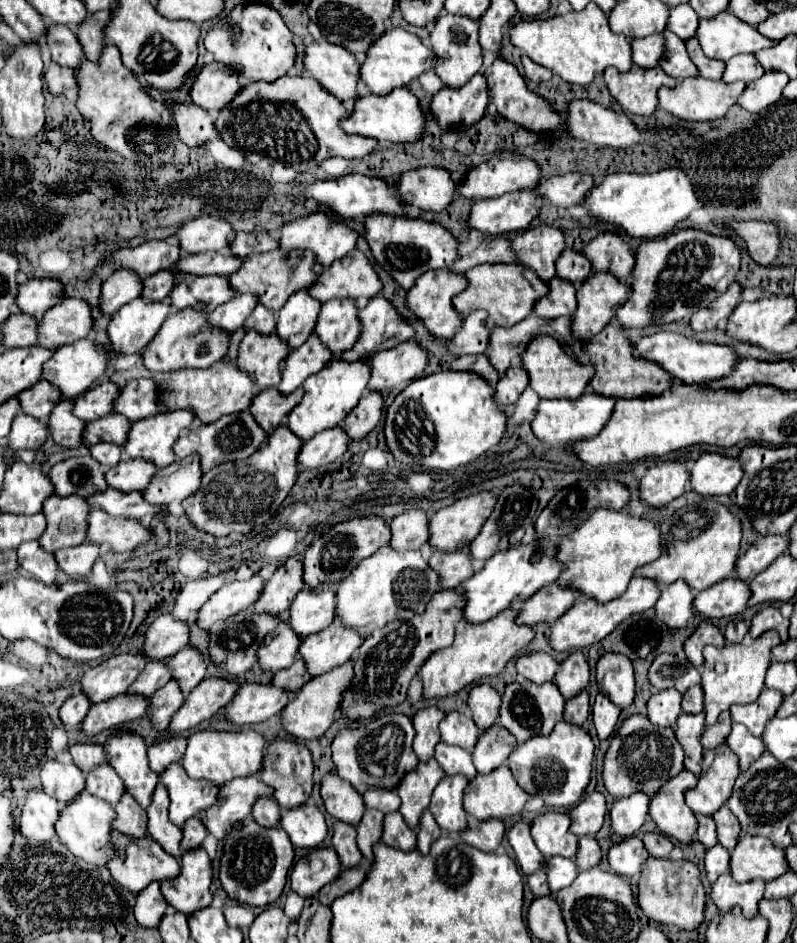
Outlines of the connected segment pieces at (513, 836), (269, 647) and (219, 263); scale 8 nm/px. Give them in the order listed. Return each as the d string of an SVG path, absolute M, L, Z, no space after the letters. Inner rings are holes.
M515 822L513 828L507 832L507 840L515 850L517 864L525 876L541 870L545 866L543 854L537 850L531 838L531 826L527 822Z
M279 624L269 636L265 636L257 652L259 668L277 672L291 666L297 660L297 644L301 644L301 638L295 636L293 628L289 628L289 624Z
M203 252L203 254L183 256L175 268L181 274L197 274L197 276L221 274L221 276L229 276L229 272L237 272L237 266L241 266L241 260L237 260L237 256L233 256L233 254L223 256L221 252Z

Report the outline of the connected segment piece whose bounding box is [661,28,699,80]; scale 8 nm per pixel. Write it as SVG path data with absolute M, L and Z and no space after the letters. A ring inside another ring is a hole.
M665 28L663 36L665 36L665 60L661 60L663 72L677 80L697 76L699 72L697 72L695 64L691 62L691 58L687 56L683 40L677 38L669 28Z

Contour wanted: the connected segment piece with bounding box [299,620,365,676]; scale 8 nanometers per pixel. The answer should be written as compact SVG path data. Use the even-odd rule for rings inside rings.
M335 620L325 630L305 636L299 654L305 660L309 674L319 676L327 670L341 666L343 662L351 660L353 652L365 642L365 638L359 632L353 632L353 628L345 628L341 620Z

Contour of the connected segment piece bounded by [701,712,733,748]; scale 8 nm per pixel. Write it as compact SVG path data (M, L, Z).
M723 712L723 714L719 716L717 724L705 728L705 732L703 732L703 736L701 736L703 748L715 748L717 744L723 744L725 738L727 738L727 734L731 732L731 724L733 724L733 722L731 722L729 712Z

